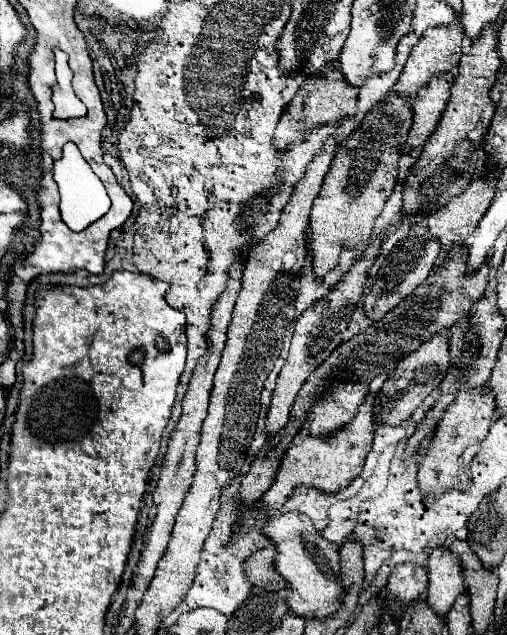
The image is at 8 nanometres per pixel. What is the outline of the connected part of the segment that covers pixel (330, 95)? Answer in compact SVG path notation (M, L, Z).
M332 61L332 65L328 65L328 69L320 73L320 77L308 77L298 89L298 93L294 95L292 103L288 105L276 129L276 135L274 135L276 147L288 147L288 143L300 141L314 127L320 127L326 123L336 125L344 115L354 115L358 111L356 103L358 103L358 89L352 89L352 85L344 81L338 61Z

